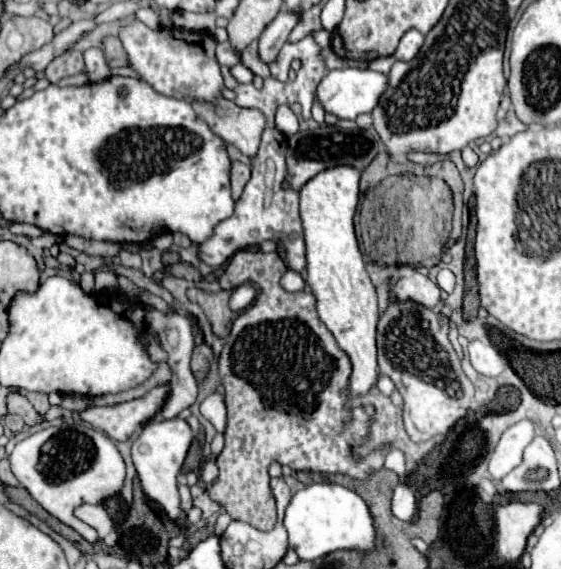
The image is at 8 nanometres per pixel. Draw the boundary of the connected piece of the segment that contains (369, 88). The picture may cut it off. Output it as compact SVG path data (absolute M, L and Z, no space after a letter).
M347 67L347 69L337 69L329 71L323 81L317 87L317 99L323 103L325 111L337 115L339 119L355 119L361 113L371 113L381 95L385 93L389 81L385 73L377 73L371 69L359 69L359 67Z

